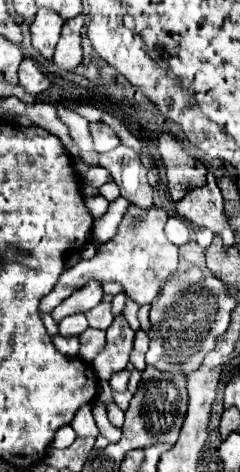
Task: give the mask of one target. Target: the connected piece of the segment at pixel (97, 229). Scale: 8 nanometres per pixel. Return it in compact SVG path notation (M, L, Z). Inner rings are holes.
M120 196L114 202L110 202L110 206L108 206L108 210L106 210L106 214L102 218L94 220L92 236L94 236L94 246L96 248L102 246L102 244L106 244L108 240L112 240L112 236L116 234L116 228L120 224L126 208L128 208L128 202Z

